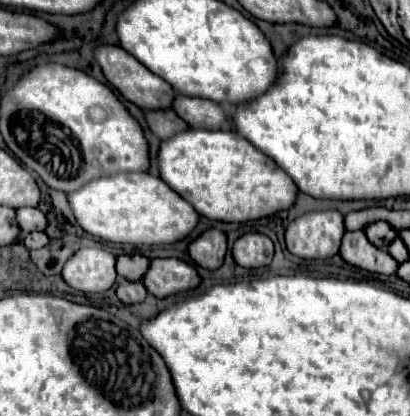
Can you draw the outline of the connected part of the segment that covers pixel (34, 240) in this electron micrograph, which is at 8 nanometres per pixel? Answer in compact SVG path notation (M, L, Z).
M39 230L25 234L25 240L23 240L23 244L25 244L29 250L33 250L33 248L43 248L47 242L49 242L47 234L45 234L45 232L39 232Z

